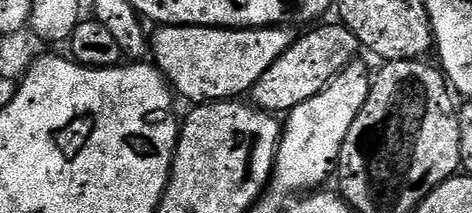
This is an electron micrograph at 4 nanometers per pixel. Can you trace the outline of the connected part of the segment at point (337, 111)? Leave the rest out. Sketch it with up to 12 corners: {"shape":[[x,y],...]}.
{"shape":[[360,62],[289,112],[271,190],[325,185],[371,85]]}

